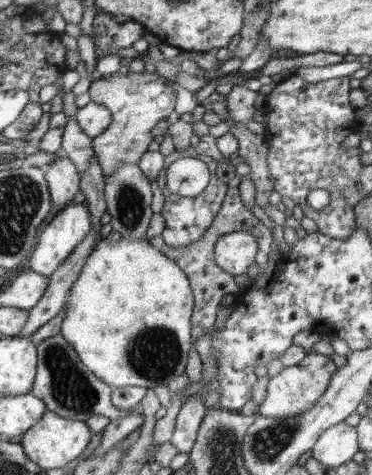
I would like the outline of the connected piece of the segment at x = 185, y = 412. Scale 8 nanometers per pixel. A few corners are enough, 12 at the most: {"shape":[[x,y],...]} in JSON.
{"shape":[[200,393],[183,402],[168,441],[189,453],[206,411]]}

